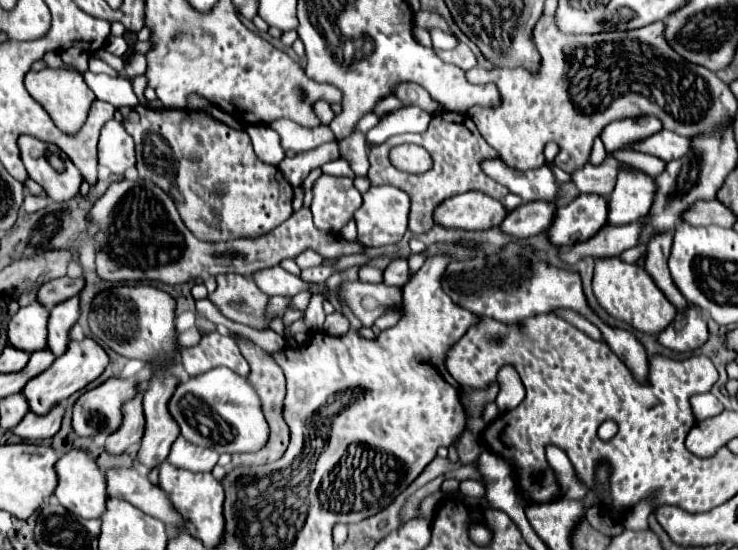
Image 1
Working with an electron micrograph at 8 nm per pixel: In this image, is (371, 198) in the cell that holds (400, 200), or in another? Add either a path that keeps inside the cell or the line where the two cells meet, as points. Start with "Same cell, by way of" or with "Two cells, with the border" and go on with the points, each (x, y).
Same cell, by way of (387, 195)

